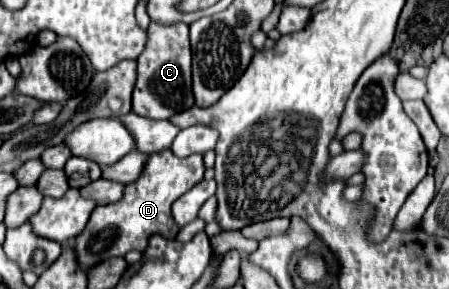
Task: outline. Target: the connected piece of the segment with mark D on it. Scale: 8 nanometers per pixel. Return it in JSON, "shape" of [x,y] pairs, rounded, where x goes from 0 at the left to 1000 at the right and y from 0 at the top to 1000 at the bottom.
{"shape":[[[359,522],[359,536],[332,543],[332,578],[323,578],[323,606],[305,619],[305,633],[287,633],[269,696],[247,709],[220,709],[189,799],[176,806],[158,848],[171,910],[180,931],[198,938],[243,889],[278,889],[278,875],[305,862],[323,869],[332,827],[341,813],[359,813],[367,827],[390,827],[399,785],[381,758],[381,702],[416,668],[430,640],[452,619],[452,543],[430,536],[421,550],[394,550],[381,522]]]}

